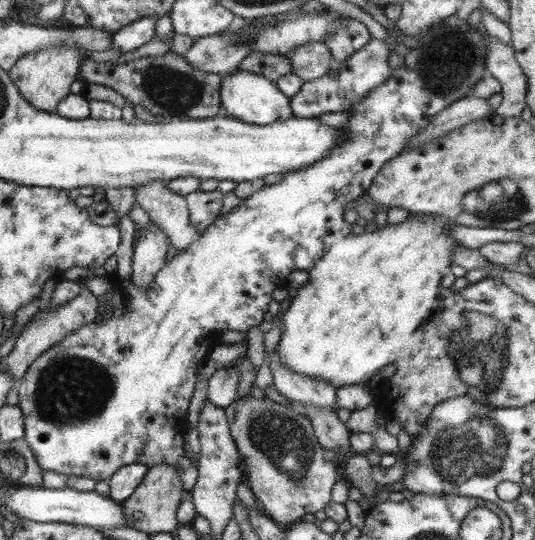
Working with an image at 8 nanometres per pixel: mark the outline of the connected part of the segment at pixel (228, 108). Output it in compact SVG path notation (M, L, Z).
M240 69L222 77L220 101L224 115L228 115L230 119L238 119L246 125L272 125L276 121L286 121L288 117L294 117L290 109L290 99L278 91L274 81L268 81L266 77L246 73Z

